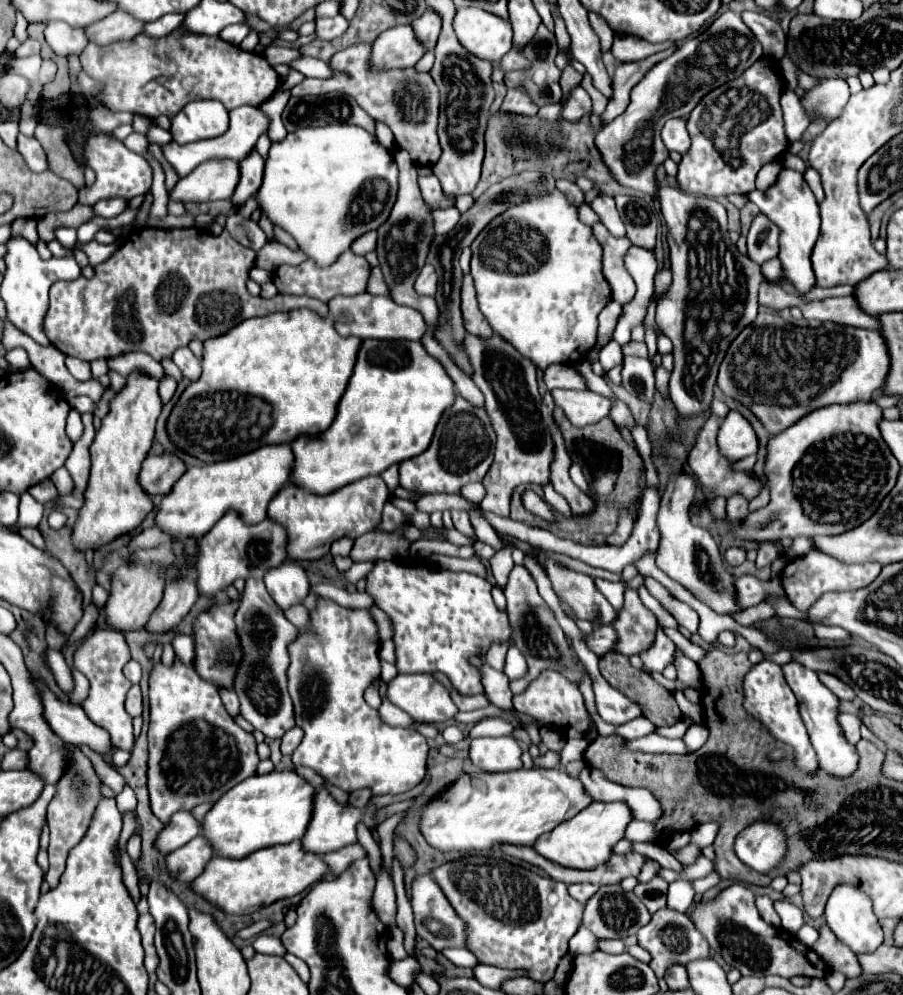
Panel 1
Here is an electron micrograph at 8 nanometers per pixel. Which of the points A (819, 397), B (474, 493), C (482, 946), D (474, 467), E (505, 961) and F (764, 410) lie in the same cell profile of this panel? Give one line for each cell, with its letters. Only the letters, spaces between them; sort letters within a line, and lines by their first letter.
A F
B
C E
D

